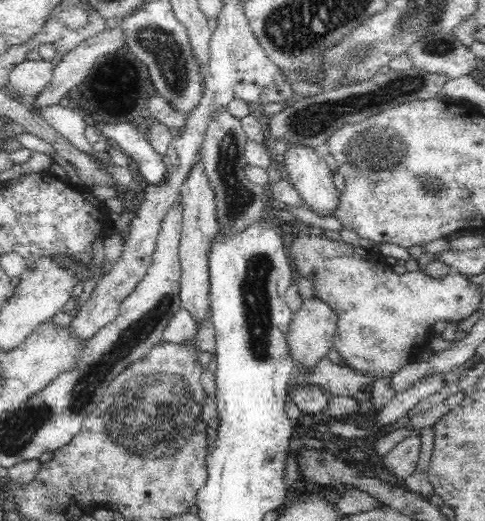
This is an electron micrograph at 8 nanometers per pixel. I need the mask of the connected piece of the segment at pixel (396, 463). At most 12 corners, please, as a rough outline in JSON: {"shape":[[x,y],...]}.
{"shape":[[419,433],[383,457],[388,473],[403,480],[418,465]]}

